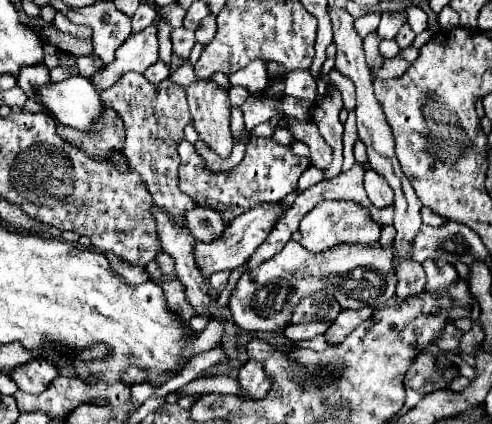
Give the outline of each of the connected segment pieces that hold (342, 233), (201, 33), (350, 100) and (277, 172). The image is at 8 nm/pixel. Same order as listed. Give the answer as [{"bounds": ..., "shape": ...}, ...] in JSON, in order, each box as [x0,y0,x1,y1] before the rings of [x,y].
[{"bounds":[300,200,380,254],"shape":[[[326,200],[326,204],[318,204],[312,208],[300,222],[300,244],[318,254],[336,244],[376,244],[380,240],[380,226],[370,218],[370,212],[350,200]]]},{"bounds":[196,14,216,44],"shape":[[[210,14],[210,16],[206,16],[206,20],[202,20],[202,24],[198,26],[198,30],[196,30],[196,40],[198,40],[200,44],[208,44],[208,42],[212,40],[214,32],[216,32],[216,18]]]},{"bounds":[330,68,356,110],"shape":[[[336,68],[334,70],[330,70],[330,80],[336,84],[336,88],[340,90],[340,94],[342,94],[342,100],[344,100],[344,108],[346,110],[352,110],[354,106],[356,106],[356,98],[354,98],[354,92],[356,92],[356,88],[354,88],[354,82],[348,78],[348,76],[344,76],[344,74],[340,74]]]},{"bounds":[178,138,310,220],"shape":[[[250,138],[246,154],[238,166],[228,172],[208,174],[202,170],[202,158],[196,154],[194,146],[188,140],[178,144],[180,162],[180,190],[186,192],[196,204],[218,208],[224,220],[234,220],[234,216],[262,204],[262,202],[280,202],[298,186],[300,174],[310,166],[302,156],[292,154],[290,146],[282,146],[272,138]]]}]

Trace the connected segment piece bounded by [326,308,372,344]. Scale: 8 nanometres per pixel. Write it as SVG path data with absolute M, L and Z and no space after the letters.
M360 308L360 310L342 310L338 314L338 320L328 328L326 338L330 344L340 344L358 324L362 324L372 314L372 308Z

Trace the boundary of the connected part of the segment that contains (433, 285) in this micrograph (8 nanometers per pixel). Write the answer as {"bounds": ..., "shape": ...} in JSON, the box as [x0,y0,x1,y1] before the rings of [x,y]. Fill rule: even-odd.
{"bounds":[424,260,458,292],"shape":[[[426,260],[424,272],[428,276],[428,282],[426,282],[428,292],[442,292],[450,288],[450,284],[458,282],[458,272],[454,264],[448,264],[444,260]]]}

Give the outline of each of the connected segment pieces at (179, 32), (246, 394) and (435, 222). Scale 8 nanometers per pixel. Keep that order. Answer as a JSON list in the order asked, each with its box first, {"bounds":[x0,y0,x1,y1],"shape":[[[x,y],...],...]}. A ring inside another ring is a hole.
[{"bounds":[170,26,196,60],"shape":[[[180,26],[180,28],[174,28],[174,30],[172,30],[170,40],[172,40],[172,46],[174,46],[174,54],[176,54],[178,58],[182,58],[182,60],[188,60],[190,50],[192,50],[192,46],[196,44],[194,32],[190,32],[190,30],[186,30],[184,26]]]},{"bounds":[238,360,270,400],"shape":[[[248,360],[238,372],[240,400],[258,400],[264,398],[270,390],[270,380],[264,376],[264,368],[256,360]]]},{"bounds":[420,206,446,226],"shape":[[[426,206],[420,210],[420,216],[422,216],[422,222],[430,224],[430,226],[440,226],[446,222],[442,216],[438,216],[436,212],[430,212],[430,208],[426,208]]]}]

